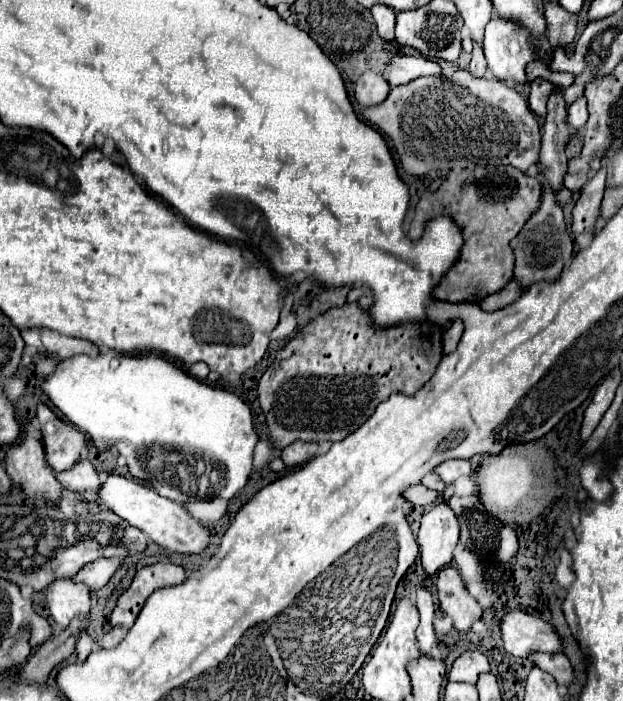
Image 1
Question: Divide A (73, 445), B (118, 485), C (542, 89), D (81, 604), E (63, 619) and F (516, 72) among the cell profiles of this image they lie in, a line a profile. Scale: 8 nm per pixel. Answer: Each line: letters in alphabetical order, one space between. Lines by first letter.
A
B
C
D E
F

